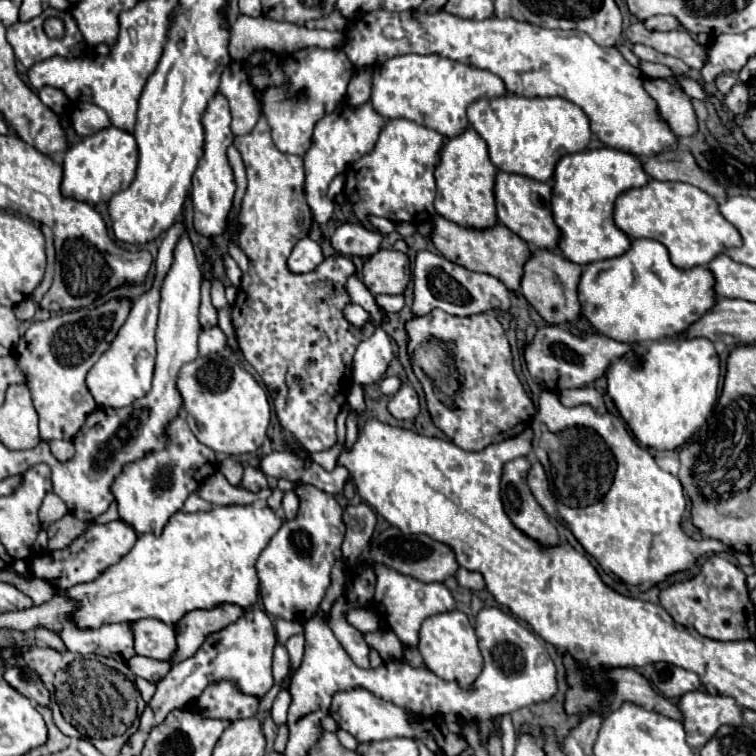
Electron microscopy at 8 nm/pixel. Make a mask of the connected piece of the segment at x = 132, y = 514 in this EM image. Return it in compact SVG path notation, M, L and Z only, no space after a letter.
M173 420L167 428L167 436L169 436L169 446L165 450L149 452L143 460L127 464L121 472L121 476L113 484L113 494L115 494L115 500L119 504L119 518L123 522L127 522L129 526L133 526L137 534L151 532L151 534L159 536L163 526L167 524L167 520L183 508L183 502L187 500L187 496L199 488L201 480L205 480L207 476L211 476L215 472L215 464L217 464L215 452L211 448L207 448L205 444L199 444L199 440L189 430L185 420Z

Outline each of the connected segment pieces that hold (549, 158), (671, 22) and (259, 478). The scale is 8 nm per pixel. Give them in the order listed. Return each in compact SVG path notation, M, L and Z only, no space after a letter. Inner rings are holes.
M507 94L501 98L477 100L467 110L471 126L487 142L491 162L503 170L539 182L553 178L555 164L565 154L581 152L591 140L587 114L563 98L525 98Z
M651 16L645 20L645 28L649 30L675 30L679 22L675 16Z
M245 468L243 474L243 488L249 492L259 492L261 488L267 488L267 478L259 468Z

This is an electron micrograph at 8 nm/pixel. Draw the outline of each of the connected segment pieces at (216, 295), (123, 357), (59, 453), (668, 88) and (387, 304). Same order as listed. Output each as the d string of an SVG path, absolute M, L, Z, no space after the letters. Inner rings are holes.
M215 280L213 286L211 286L211 300L213 300L213 306L215 306L217 310L229 306L229 304L227 304L227 298L225 298L225 286L223 286L221 282L217 282L217 280Z
M183 210L183 216L167 230L159 246L151 288L133 302L131 314L127 322L121 326L117 338L111 342L109 350L97 360L97 364L87 374L87 386L97 406L101 408L129 406L133 400L143 398L151 390L151 378L153 378L153 366L155 366L155 326L157 326L157 314L159 314L159 290L161 290L161 282L165 274L169 272L173 264L173 250L185 232L183 228L185 228L185 210Z
M51 440L49 446L51 446L51 454L55 454L57 460L67 460L75 452L71 440Z
M663 78L645 80L647 94L657 102L661 116L677 136L691 136L697 130L697 116L691 98L675 84Z
M379 294L379 296L377 296L377 304L379 304L387 314L391 314L391 312L399 312L399 310L403 308L405 298L403 298L401 294L395 294L395 296Z

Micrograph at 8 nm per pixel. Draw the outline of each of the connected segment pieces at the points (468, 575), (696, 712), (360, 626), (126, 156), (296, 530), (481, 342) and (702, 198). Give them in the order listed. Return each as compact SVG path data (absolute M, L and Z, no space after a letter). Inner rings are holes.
M459 568L459 572L455 574L457 580L459 580L459 586L465 586L465 588L471 588L473 592L477 590L485 590L485 580L479 572L469 572L465 568Z
M695 690L683 694L677 706L683 714L687 744L691 748L701 748L723 724L743 724L741 708L735 704L735 700L725 696L711 696L707 692Z
M351 608L345 614L345 620L353 628L357 628L359 632L375 632L375 630L379 630L379 618L373 612L365 610L365 608Z
M115 126L99 130L93 136L83 138L79 144L71 146L63 160L63 182L61 192L65 198L73 198L87 204L107 202L115 192L125 190L135 178L137 168L137 144L129 132Z
M295 482L295 494L299 496L299 514L293 520L285 520L279 532L271 538L269 546L261 552L257 560L257 574L261 580L261 598L265 610L277 618L305 624L319 610L319 604L331 584L331 568L335 560L341 558L341 536L345 536L345 524L341 524L343 508L335 500L335 496L303 482Z
M433 310L429 316L409 320L407 334L409 356L423 384L431 418L459 448L483 450L489 444L517 436L529 426L535 406L513 370L513 356L505 330L493 314L461 318L443 310ZM431 338L451 342L455 348L431 348Z
M651 180L647 186L627 190L615 202L615 224L633 240L653 238L665 244L671 262L683 270L709 264L727 248L743 244L737 228L721 216L715 198L685 182Z

